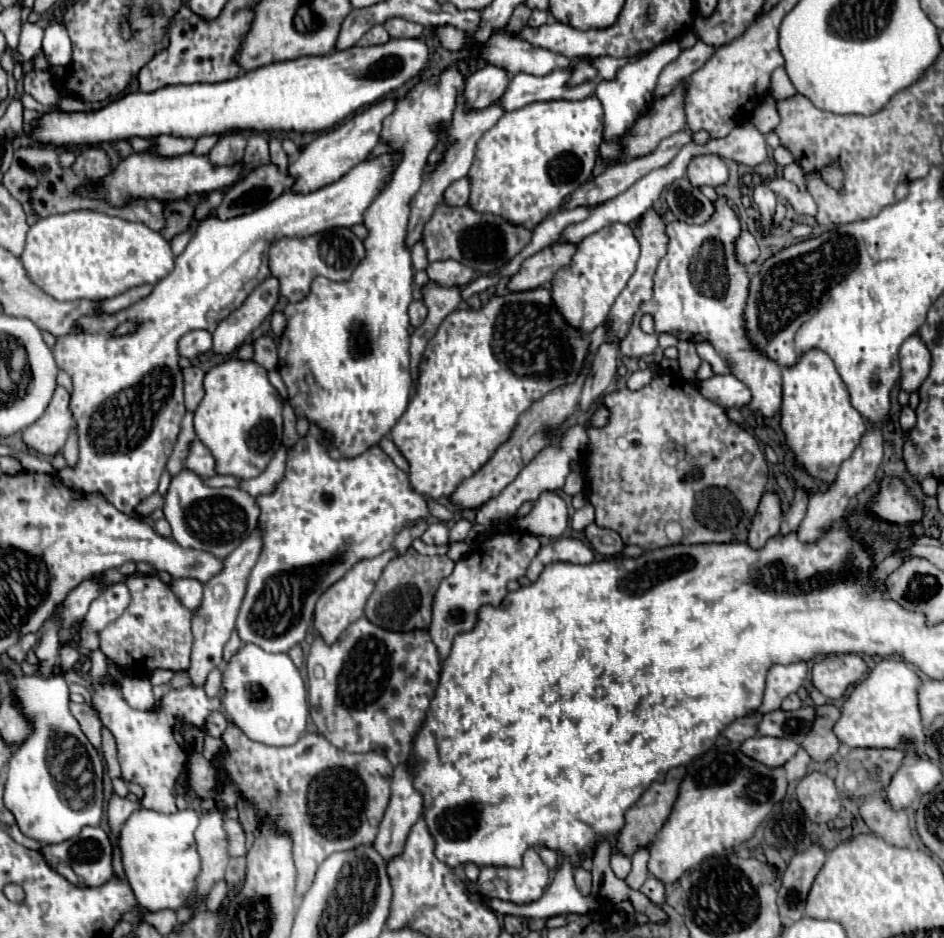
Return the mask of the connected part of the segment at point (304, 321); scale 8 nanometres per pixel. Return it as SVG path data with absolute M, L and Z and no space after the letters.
M456 64L446 68L442 74L418 82L398 104L396 112L384 120L382 140L388 140L394 150L404 152L404 160L396 168L392 182L382 190L382 194L366 210L364 226L368 228L366 258L358 264L348 282L332 282L328 278L316 278L312 282L310 294L296 304L286 304L284 316L288 320L286 332L280 340L280 360L278 372L288 388L288 404L294 408L296 418L306 418L316 424L324 434L330 434L334 442L334 458L354 458L376 446L404 414L410 400L410 322L408 306L412 302L412 260L406 248L406 224L408 224L408 204L416 196L424 164L430 150L436 144L436 128L448 126L452 120L456 96L464 90L466 78L458 72Z

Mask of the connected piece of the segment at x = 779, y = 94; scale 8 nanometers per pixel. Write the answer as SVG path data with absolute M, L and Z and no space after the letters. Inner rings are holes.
M784 68L774 70L774 74L772 74L772 86L770 86L770 96L776 98L776 100L784 100L784 98L790 98L794 94L796 94L796 88L790 82L786 70Z

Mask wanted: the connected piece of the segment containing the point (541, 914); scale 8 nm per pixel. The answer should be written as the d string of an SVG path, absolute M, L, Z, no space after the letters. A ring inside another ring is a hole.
M562 858L556 870L554 880L546 888L546 894L538 902L530 902L524 906L504 902L498 898L486 900L488 906L498 914L512 914L518 918L552 918L558 914L588 914L598 908L598 902L592 896L580 894L574 884L574 864L570 858Z

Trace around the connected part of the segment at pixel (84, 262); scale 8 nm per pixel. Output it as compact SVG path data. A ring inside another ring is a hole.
M78 210L42 218L34 226L30 226L26 248L22 252L22 264L30 280L56 300L104 300L140 284L156 284L172 272L174 254L170 242L144 224L126 222L118 216L108 216L96 210Z

